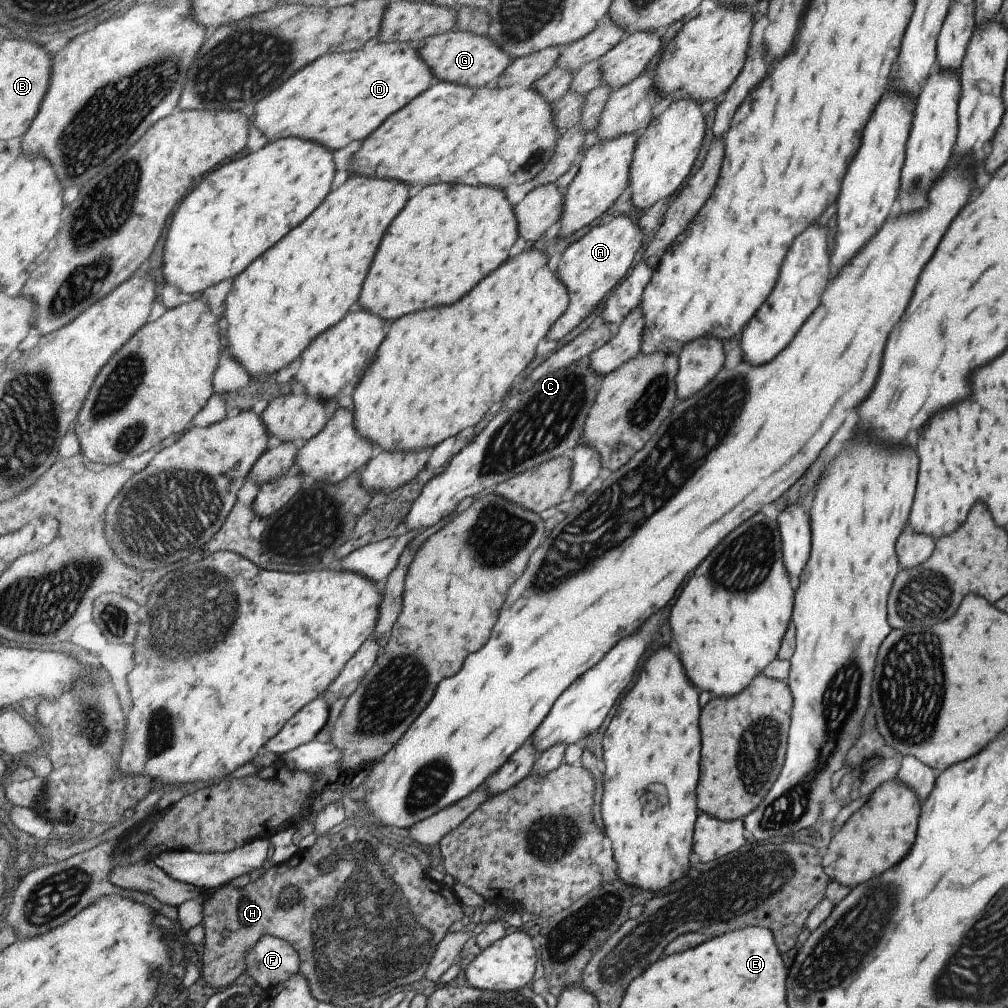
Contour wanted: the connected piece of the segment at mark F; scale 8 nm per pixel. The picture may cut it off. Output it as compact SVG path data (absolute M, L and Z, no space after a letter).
M267 935L247 953L245 974L252 977L260 988L272 988L286 978L299 974L298 950L286 940Z

